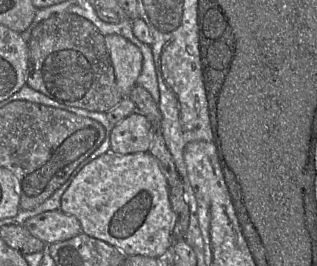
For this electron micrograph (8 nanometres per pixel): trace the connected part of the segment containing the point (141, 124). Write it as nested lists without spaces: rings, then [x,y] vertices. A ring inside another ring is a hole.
[[[134,111],[113,127],[110,133],[110,151],[115,154],[149,151],[154,128],[145,115]]]

